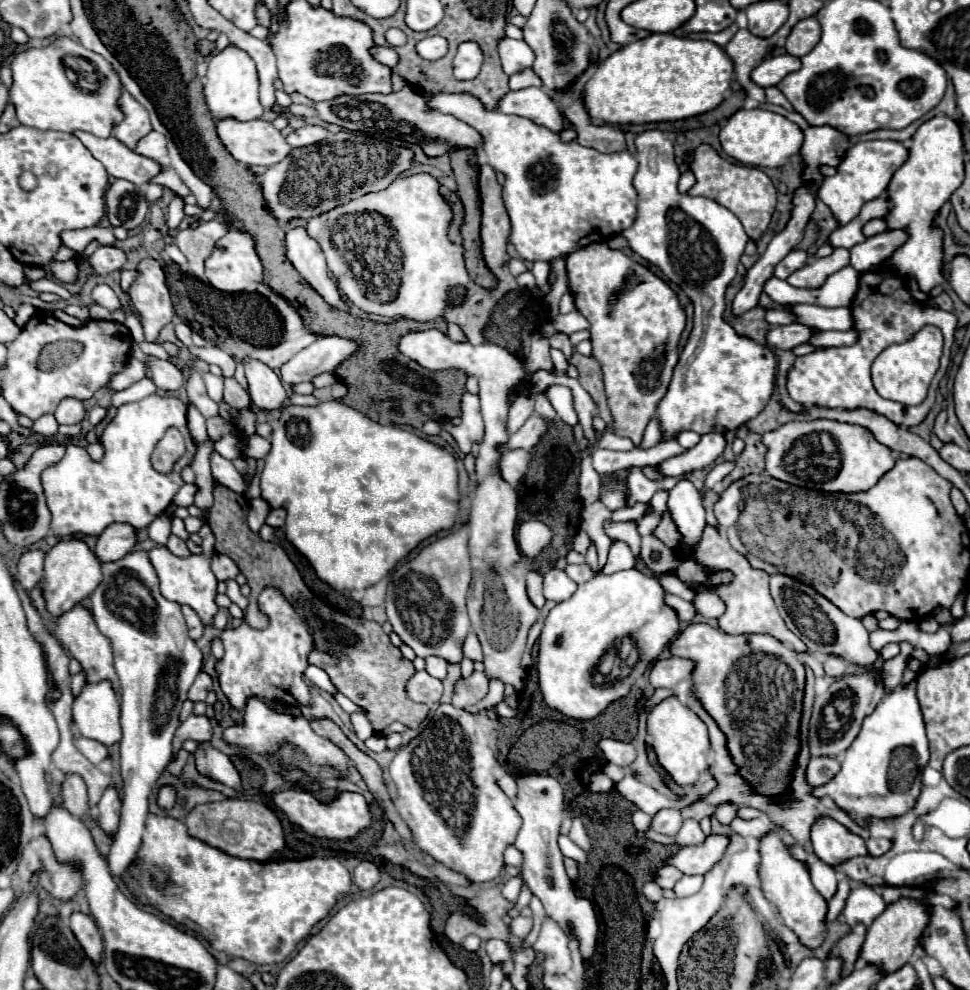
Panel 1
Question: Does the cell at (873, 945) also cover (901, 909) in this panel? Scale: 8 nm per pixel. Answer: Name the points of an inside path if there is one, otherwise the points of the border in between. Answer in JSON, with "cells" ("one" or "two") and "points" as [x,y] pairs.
{"cells":"one","points":[[897,939]]}

